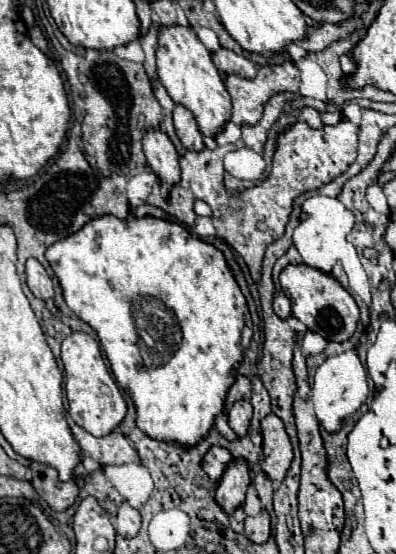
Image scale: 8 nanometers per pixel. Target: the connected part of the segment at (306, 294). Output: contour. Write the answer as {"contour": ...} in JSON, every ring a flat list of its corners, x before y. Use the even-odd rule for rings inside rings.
{"contour":[[290,263,280,273,280,285,282,285,284,295,292,303,292,315,300,319,310,331,322,333,326,341,342,343,350,339,352,333,356,331,358,319,360,319,358,305,354,297,330,273,322,273,304,263,296,263,296,265]]}

